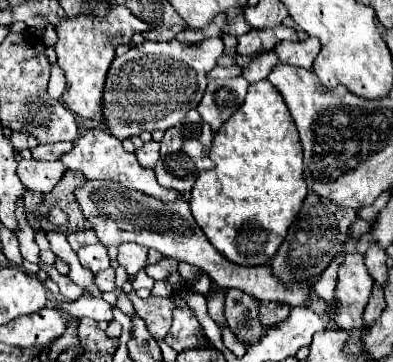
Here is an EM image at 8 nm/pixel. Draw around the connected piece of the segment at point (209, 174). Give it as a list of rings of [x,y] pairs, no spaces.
[[[269,81],[249,85],[241,109],[215,133],[209,157],[215,163],[215,169],[199,173],[189,199],[191,213],[197,225],[203,229],[213,247],[221,251],[221,255],[225,255],[229,261],[239,265],[269,263],[283,243],[307,195],[307,185],[303,177],[303,149],[295,123],[283,97]]]

